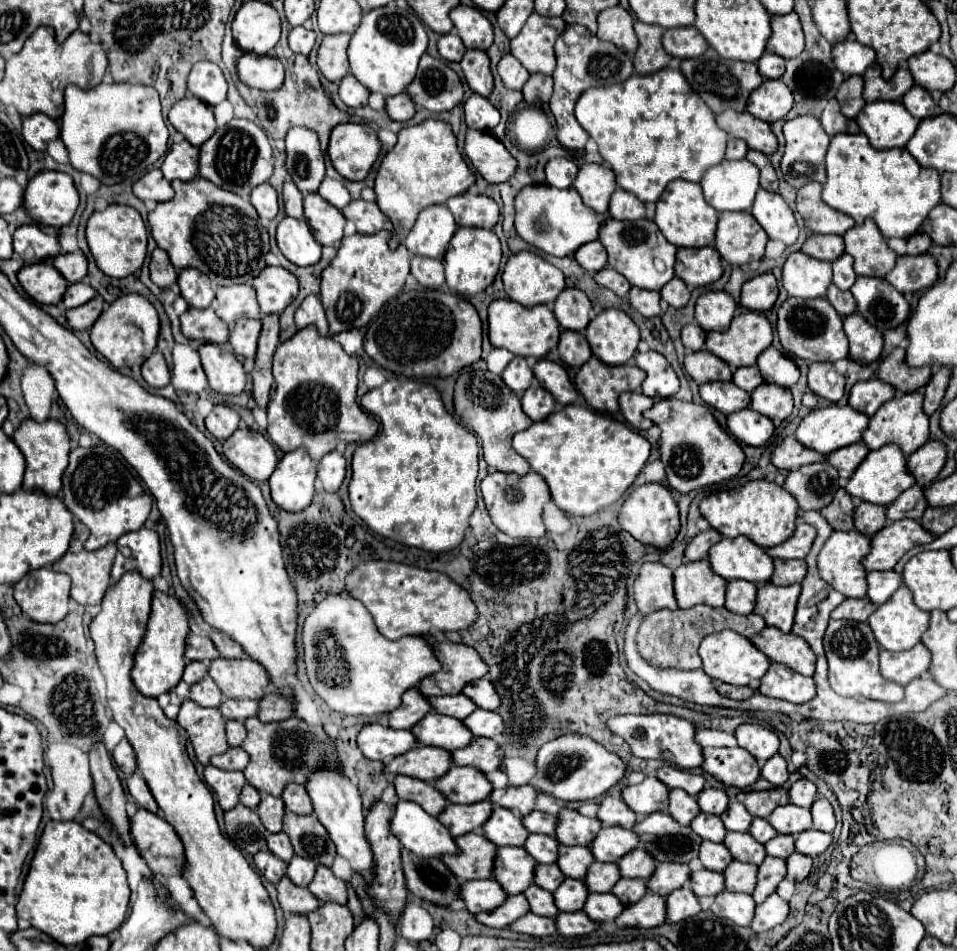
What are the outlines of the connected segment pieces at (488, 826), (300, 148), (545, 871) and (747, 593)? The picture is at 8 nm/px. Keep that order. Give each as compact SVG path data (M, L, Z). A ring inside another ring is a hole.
M496 806L492 818L482 826L484 836L490 838L496 846L522 846L528 838L528 830L524 830L522 818L512 814L508 808Z
M298 126L290 128L286 136L286 168L304 196L318 190L326 168L316 132Z
M538 864L536 866L536 884L538 886L554 892L562 880L564 880L564 874L560 874L556 864Z
M732 580L728 582L726 590L726 604L728 610L734 614L750 614L756 606L756 584L744 582L744 580Z

